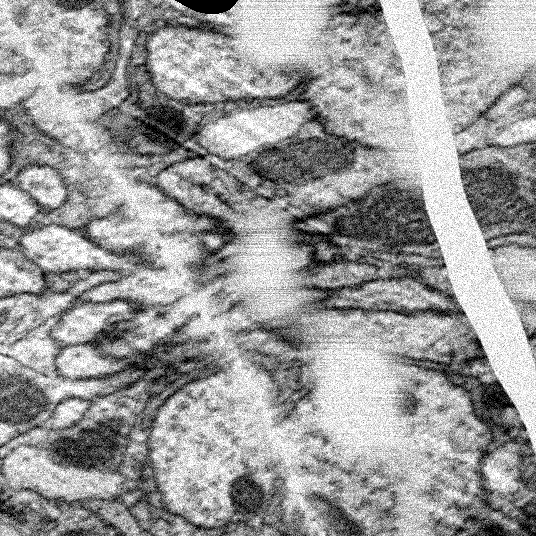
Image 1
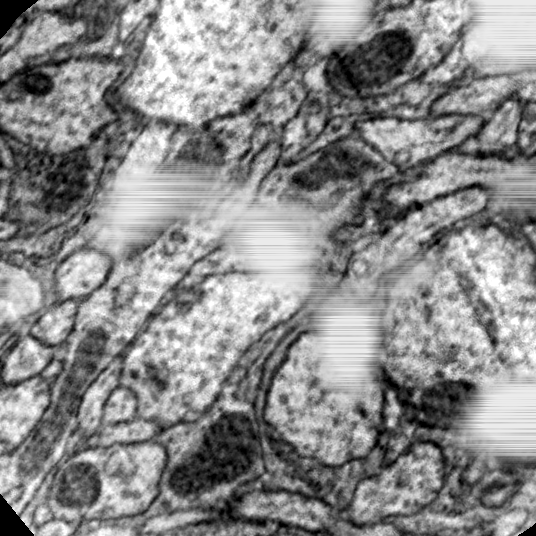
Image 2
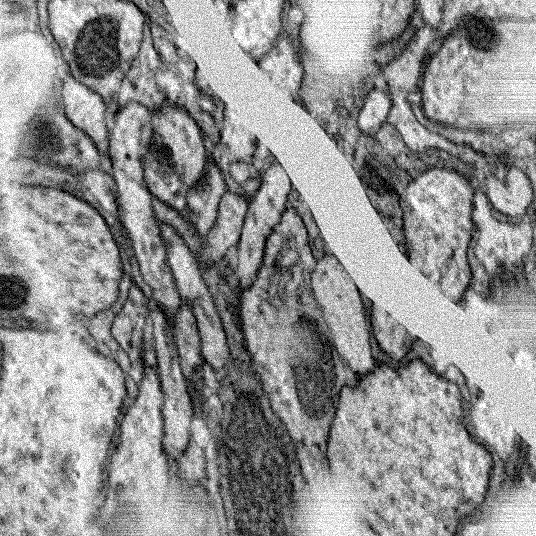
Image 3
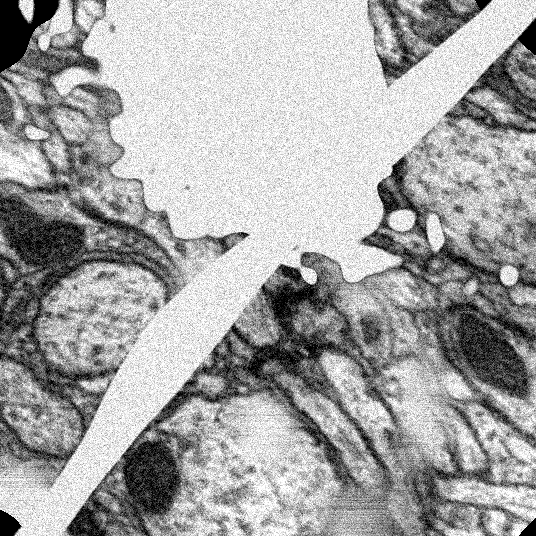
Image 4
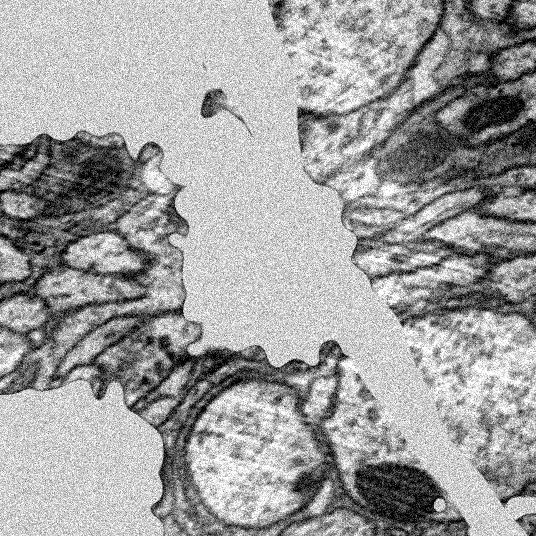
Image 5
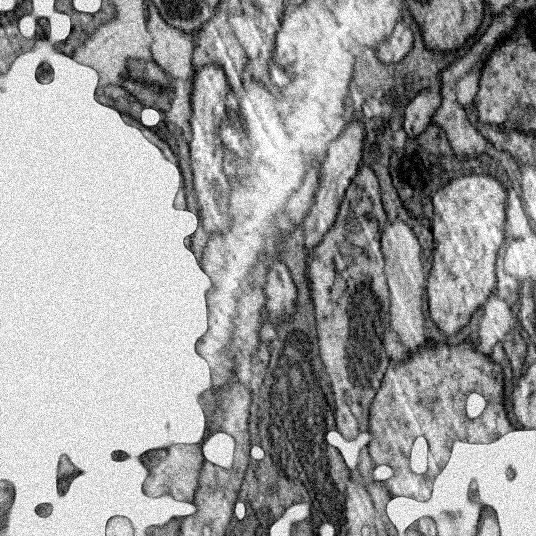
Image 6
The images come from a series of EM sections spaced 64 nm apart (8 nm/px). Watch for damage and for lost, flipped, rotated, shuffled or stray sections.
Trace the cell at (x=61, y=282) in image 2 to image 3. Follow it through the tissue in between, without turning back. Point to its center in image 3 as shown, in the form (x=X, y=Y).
(x=265, y=210)

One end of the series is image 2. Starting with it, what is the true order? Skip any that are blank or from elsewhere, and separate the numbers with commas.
2, 4, 5, 1, 3, 6

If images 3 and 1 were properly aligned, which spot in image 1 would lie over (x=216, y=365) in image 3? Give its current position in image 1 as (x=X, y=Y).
(x=318, y=250)

